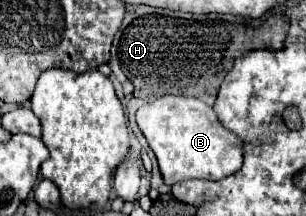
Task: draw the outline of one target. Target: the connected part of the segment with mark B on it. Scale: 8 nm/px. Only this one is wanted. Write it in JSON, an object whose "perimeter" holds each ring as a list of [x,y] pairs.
{"perimeter":[[[175,95],[159,97],[153,103],[147,103],[147,105],[139,107],[137,125],[143,131],[143,135],[147,137],[149,147],[153,149],[153,153],[159,161],[163,181],[169,187],[179,183],[179,181],[185,181],[185,179],[223,179],[223,177],[229,177],[229,175],[237,173],[243,165],[241,139],[235,133],[227,131],[219,123],[219,119],[215,117],[215,111],[195,97],[175,97]]]}

